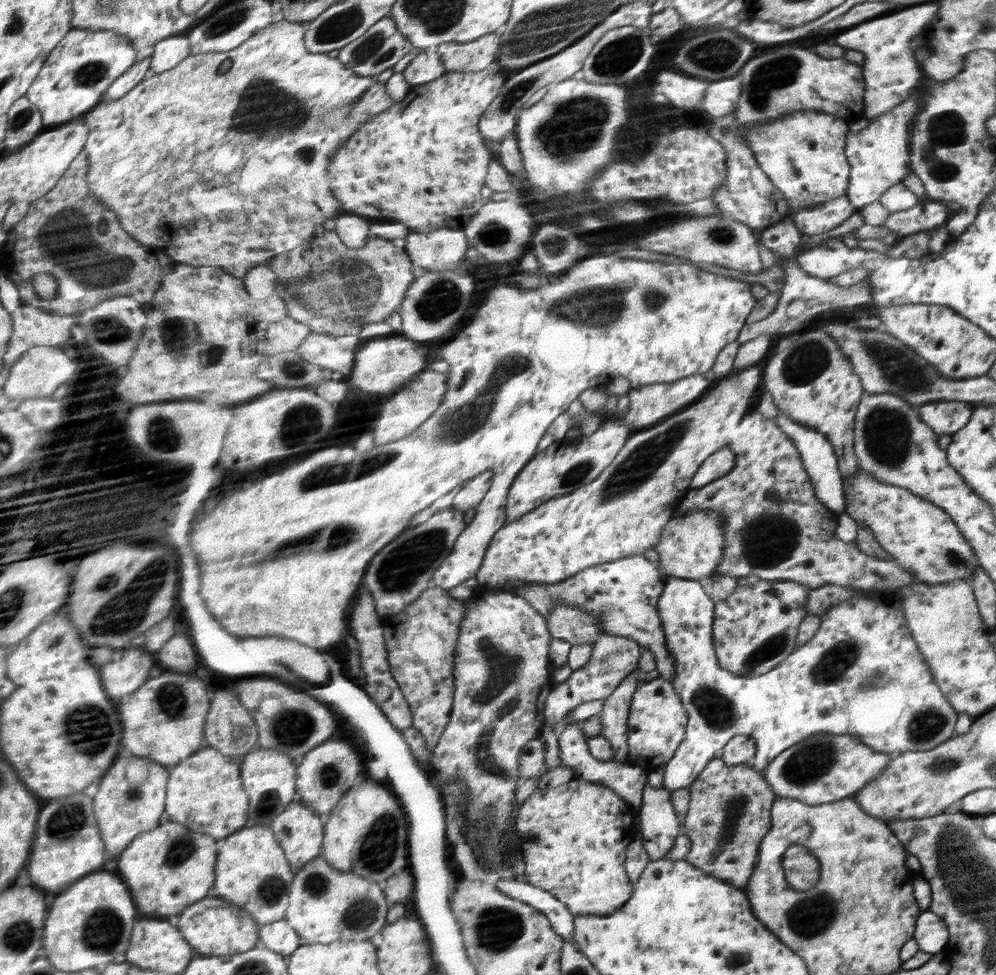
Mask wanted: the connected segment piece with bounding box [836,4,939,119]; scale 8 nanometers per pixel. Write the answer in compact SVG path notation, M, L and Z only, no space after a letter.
M936 4L912 6L902 12L874 18L864 24L852 26L844 34L837 36L836 45L850 48L850 50L858 50L865 55L864 62L862 62L866 77L864 114L868 119L884 115L884 112L891 112L902 103L902 98L908 98L912 94L912 90L918 86L922 76L920 76L918 64L912 56L912 52L915 50L911 48L911 42L916 35L920 36L926 30L938 10L939 6Z

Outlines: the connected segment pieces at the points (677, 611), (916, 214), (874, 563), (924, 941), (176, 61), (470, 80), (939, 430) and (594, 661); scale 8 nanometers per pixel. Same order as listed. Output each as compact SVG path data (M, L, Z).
M684 578L666 579L666 587L658 602L665 640L674 657L674 678L671 683L687 708L687 730L679 750L666 763L664 789L673 791L689 787L704 768L738 734L755 740L755 756L749 761L752 769L765 770L787 748L814 734L850 734L876 752L890 756L904 752L924 752L946 743L954 736L955 707L936 684L934 674L907 628L900 602L876 602L864 595L850 597L832 606L822 616L819 630L806 644L788 655L767 674L750 673L738 676L720 668L715 654L713 620L715 603L705 592L703 581Z
M932 201L903 211L893 212L887 215L882 226L888 228L890 232L894 232L900 239L906 235L930 231L944 226L946 218L948 218L950 204L944 201Z
M748 414L748 420L740 424L738 438L730 444L732 452L736 452L735 466L726 475L712 481L698 489L691 489L687 496L680 502L678 511L673 519L682 519L687 513L707 511L721 516L723 536L727 546L724 546L723 557L719 567L710 574L712 576L734 576L744 578L754 574L759 580L784 580L784 582L798 582L810 589L815 589L826 584L844 586L856 592L876 593L889 590L892 593L914 584L912 573L906 572L894 562L868 557L863 550L858 550L856 542L846 544L846 541L830 544L834 530L838 526L838 518L824 506L815 496L815 485L807 474L802 456L795 441L791 439L776 424L775 420L760 418L760 414Z
M930 910L921 912L916 920L916 930L913 939L918 943L920 951L932 953L942 952L950 938L947 921Z
M187 34L182 35L178 40L171 37L162 43L154 46L152 54L151 75L160 74L176 68L181 62L192 55L190 39Z
M489 65L478 72L445 72L427 84L411 86L404 99L394 101L388 110L364 123L332 159L327 172L336 200L344 210L361 216L392 218L416 232L464 227L486 204L480 190L484 188L492 156L482 139L479 123L505 83L504 72Z
M932 401L916 408L922 420L936 435L952 434L964 428L972 419L974 403L964 401Z
M602 635L592 647L591 658L586 666L572 671L570 678L564 682L554 685L552 692L548 695L547 702L544 702L544 720L542 728L538 732L544 731L544 725L560 725L567 722L568 713L572 707L576 707L590 700L606 700L617 688L620 682L638 668L638 660L642 654L640 645L630 638L624 636Z

